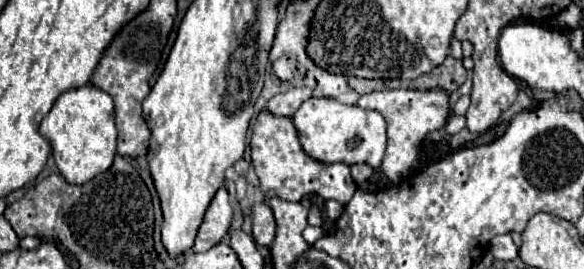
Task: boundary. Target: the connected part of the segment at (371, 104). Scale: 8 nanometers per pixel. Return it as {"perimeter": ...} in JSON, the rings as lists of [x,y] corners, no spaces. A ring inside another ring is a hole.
{"perimeter":[[[383,89],[383,91],[373,91],[367,95],[361,95],[357,105],[363,109],[379,111],[387,121],[389,143],[387,143],[387,153],[385,153],[381,169],[383,169],[385,177],[393,183],[401,183],[409,175],[409,169],[411,169],[413,161],[417,159],[419,143],[425,139],[427,133],[443,127],[447,121],[447,113],[449,113],[449,97],[441,89],[435,89],[435,91]]]}

